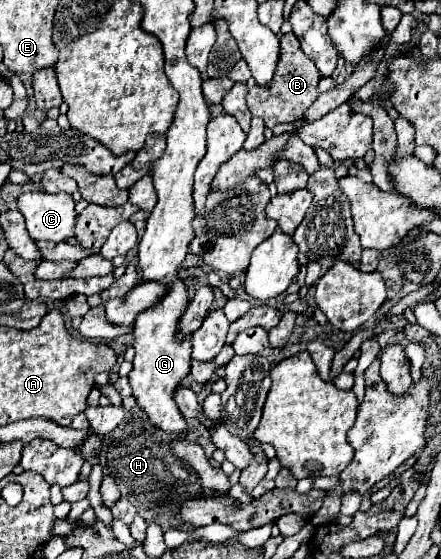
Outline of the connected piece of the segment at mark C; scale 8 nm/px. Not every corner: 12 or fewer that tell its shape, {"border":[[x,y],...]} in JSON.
{"border":[[26,191],[18,211],[34,241],[72,239],[72,195]]}

